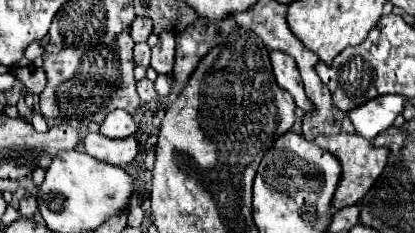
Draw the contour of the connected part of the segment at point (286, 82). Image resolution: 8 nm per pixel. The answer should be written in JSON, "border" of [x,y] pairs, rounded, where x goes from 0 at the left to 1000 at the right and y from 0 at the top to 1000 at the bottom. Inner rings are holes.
{"border":[[[651,215],[651,266],[655,266],[655,292],[660,292],[660,326],[665,326],[670,369],[675,378],[689,378],[704,403],[713,455],[728,464],[733,481],[742,481],[742,464],[752,464],[752,446],[747,446],[742,412],[733,403],[713,258],[699,232],[689,232],[689,223]]]}

